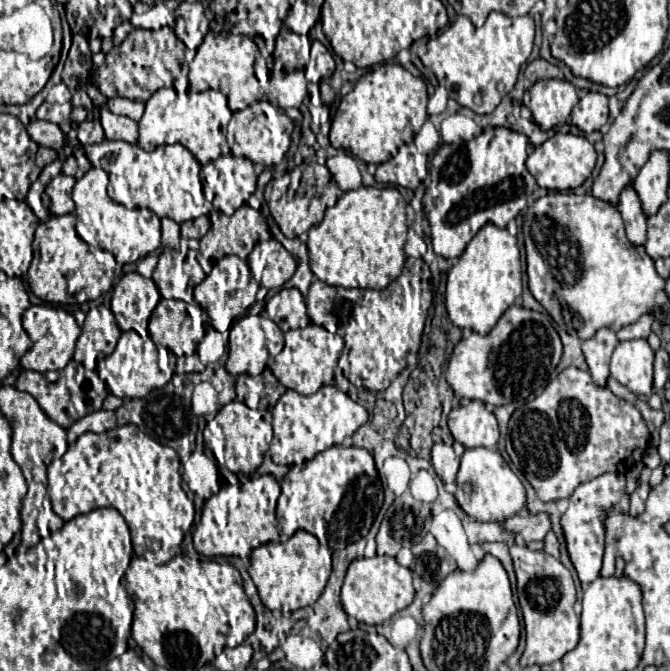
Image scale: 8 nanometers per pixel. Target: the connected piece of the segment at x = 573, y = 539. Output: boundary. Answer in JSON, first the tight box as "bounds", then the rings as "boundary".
{"bounds":[562,472,626,584],"boundary":[[[606,472],[594,480],[582,482],[570,496],[568,510],[562,516],[562,528],[564,528],[570,560],[576,568],[582,584],[590,584],[592,580],[596,580],[600,576],[602,554],[604,554],[604,532],[606,532],[606,528],[604,528],[606,516],[604,516],[602,508],[616,506],[620,502],[620,498],[624,496],[624,488],[626,488],[626,478],[622,474]]]}

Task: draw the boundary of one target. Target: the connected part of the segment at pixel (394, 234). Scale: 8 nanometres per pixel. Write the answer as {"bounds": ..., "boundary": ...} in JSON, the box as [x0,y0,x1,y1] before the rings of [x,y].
{"bounds":[306,186,408,290],"boundary":[[[362,186],[362,188],[358,188],[358,190],[348,190],[348,192],[344,192],[344,194],[338,198],[338,202],[336,202],[332,208],[326,210],[324,220],[308,230],[308,242],[306,242],[306,246],[308,246],[310,270],[316,274],[318,280],[326,282],[328,286],[342,286],[342,288],[374,288],[374,290],[386,288],[394,278],[400,276],[400,272],[402,272],[402,268],[404,268],[404,260],[406,260],[406,254],[402,252],[402,250],[404,250],[404,244],[406,244],[406,232],[408,232],[406,212],[404,212],[404,210],[406,210],[406,202],[404,202],[402,194],[400,194],[396,188],[366,188],[366,186]]]}

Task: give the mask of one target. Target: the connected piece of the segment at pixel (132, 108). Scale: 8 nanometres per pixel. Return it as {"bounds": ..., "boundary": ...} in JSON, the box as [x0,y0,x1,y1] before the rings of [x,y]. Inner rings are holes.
{"bounds":[104,98,144,120],"boundary":[[[106,98],[104,100],[104,108],[108,108],[110,112],[114,114],[124,114],[124,116],[130,116],[132,120],[140,120],[142,116],[142,110],[144,110],[144,104],[142,102],[134,102],[134,100],[128,100],[128,98]]]}

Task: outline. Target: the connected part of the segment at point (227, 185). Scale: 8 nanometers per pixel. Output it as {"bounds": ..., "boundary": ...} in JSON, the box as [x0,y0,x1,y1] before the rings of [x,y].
{"bounds":[202,154,256,216],"boundary":[[[232,154],[202,166],[203,192],[216,210],[231,216],[256,190],[254,164]]]}

